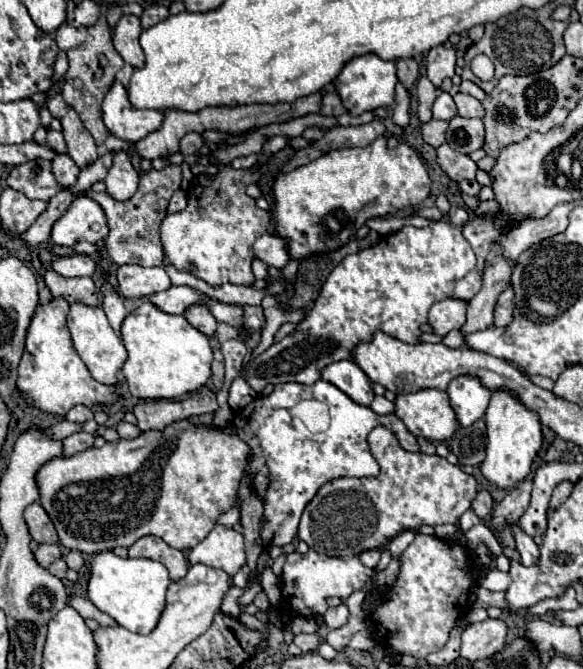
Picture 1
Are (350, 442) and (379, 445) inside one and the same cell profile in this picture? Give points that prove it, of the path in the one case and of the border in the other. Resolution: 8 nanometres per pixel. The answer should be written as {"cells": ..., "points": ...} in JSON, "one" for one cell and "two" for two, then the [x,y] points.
{"cells":"two","points":[[379,473],[378,463],[372,455],[367,441],[369,433],[375,427],[385,426],[387,429],[390,429],[400,441],[401,447],[406,451]]}

